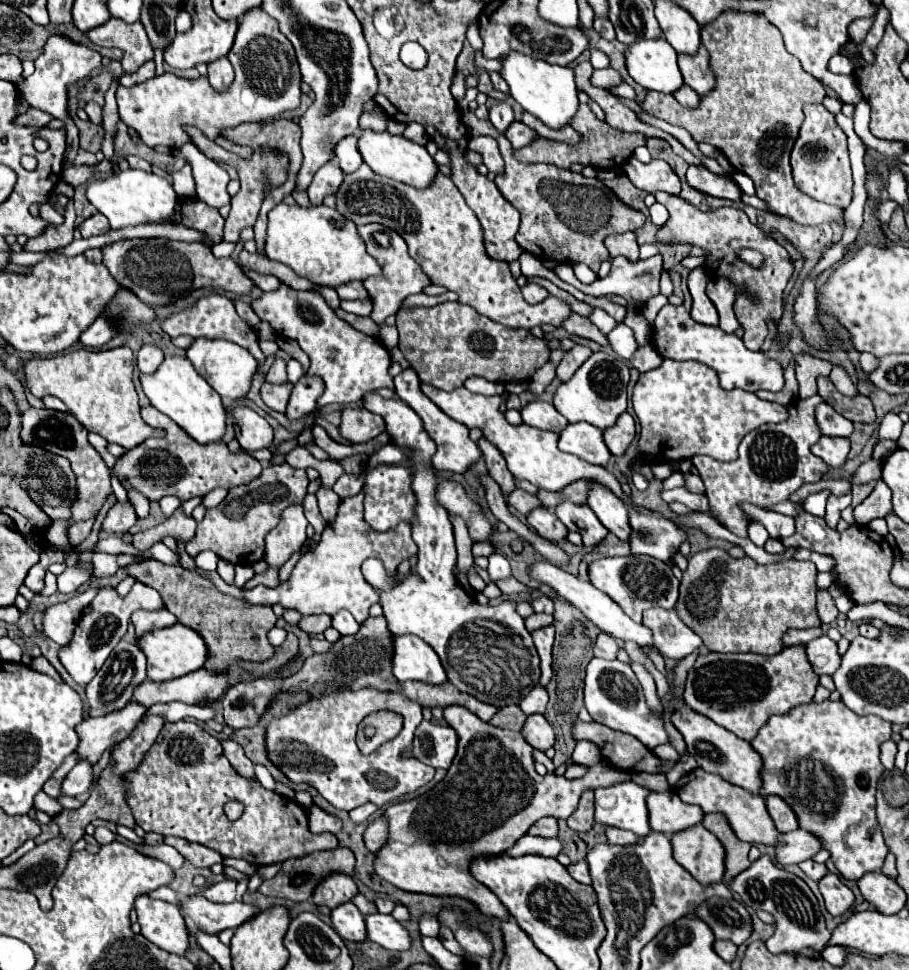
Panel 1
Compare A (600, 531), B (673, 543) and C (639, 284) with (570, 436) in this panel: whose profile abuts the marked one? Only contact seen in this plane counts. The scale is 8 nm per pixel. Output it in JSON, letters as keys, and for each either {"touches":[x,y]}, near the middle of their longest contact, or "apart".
{"A":"apart","B":"apart","C":"apart"}

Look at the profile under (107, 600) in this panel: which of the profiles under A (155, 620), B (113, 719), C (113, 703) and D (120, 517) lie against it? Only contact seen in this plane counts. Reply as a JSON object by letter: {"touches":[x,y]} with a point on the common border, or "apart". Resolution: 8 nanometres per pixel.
{"A":{"touches":[145,610]},"B":"apart","C":{"touches":[104,662]},"D":"apart"}

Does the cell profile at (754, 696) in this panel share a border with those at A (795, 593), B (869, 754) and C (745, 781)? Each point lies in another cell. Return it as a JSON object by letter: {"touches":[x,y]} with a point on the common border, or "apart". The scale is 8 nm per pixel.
{"A":{"touches":[748,651]},"B":{"touches":[779,715]},"C":{"touches":[717,723]}}

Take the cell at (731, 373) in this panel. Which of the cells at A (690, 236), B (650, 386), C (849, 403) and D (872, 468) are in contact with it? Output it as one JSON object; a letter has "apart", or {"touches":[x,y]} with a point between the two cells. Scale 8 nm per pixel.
{"A":{"touches":[749,348]},"B":{"touches":[713,370]},"C":"apart","D":"apart"}

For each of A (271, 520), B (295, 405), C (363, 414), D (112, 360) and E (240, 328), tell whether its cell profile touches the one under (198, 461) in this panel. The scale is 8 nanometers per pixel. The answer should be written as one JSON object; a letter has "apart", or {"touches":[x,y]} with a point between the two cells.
{"A":{"touches":[248,482]},"B":"apart","C":"apart","D":{"touches":[150,436]},"E":"apart"}

